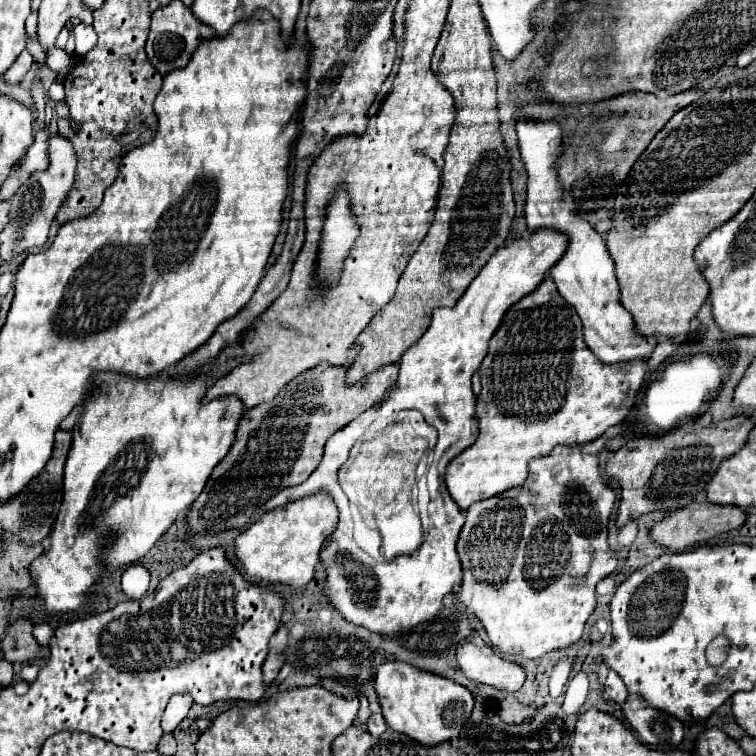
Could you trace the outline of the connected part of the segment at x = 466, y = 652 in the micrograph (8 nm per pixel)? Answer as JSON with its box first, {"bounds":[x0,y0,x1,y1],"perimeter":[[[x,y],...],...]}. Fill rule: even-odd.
{"bounds":[456,642,526,692],"perimeter":[[[466,642],[456,648],[458,664],[468,680],[490,684],[498,690],[518,692],[526,680],[524,668],[516,662],[508,662],[500,658],[490,646],[476,646]]]}

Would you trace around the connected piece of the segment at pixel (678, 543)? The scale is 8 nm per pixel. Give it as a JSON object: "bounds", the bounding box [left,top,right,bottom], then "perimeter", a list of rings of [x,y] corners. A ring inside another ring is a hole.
{"bounds":[648,502,746,552],"perimeter":[[[692,502],[690,506],[674,510],[674,512],[670,512],[670,516],[656,522],[654,528],[648,534],[654,542],[666,546],[670,552],[680,552],[680,550],[686,550],[690,546],[704,544],[706,540],[710,540],[716,534],[738,528],[738,526],[744,524],[744,520],[746,520],[746,512],[736,508],[736,506],[718,506],[718,504],[710,504],[710,502]]]}

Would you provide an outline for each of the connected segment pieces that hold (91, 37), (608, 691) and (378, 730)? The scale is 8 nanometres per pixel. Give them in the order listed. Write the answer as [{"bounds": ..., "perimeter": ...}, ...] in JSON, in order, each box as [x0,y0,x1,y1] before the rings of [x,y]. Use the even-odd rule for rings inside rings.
[{"bounds":[68,24,96,56],"perimeter":[[[78,24],[78,26],[68,26],[72,36],[74,36],[74,42],[76,42],[76,50],[74,50],[74,56],[84,56],[96,42],[96,32],[92,26],[84,26],[84,24]]]},{"bounds":[604,670,628,704],"perimeter":[[[614,670],[608,672],[606,684],[604,684],[604,694],[608,700],[618,702],[618,704],[622,704],[628,698],[628,690],[626,690],[622,678],[618,678],[618,674],[614,674]]]},{"bounds":[368,712,386,738],"perimeter":[[[380,712],[372,714],[372,718],[368,720],[368,732],[370,732],[372,736],[376,736],[376,738],[386,732],[386,722],[384,722],[384,718],[382,718]]]}]

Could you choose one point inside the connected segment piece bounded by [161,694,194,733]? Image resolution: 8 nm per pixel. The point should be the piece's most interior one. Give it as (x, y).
(177, 708)

